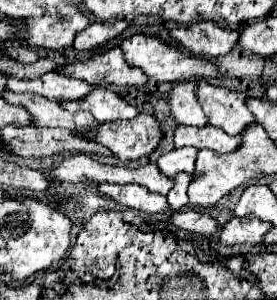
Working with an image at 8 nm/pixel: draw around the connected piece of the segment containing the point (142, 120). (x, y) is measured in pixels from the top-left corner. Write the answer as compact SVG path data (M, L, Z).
M140 113L130 121L100 123L98 129L82 133L82 137L90 137L106 145L122 161L136 161L156 149L162 139L162 129L156 117Z

